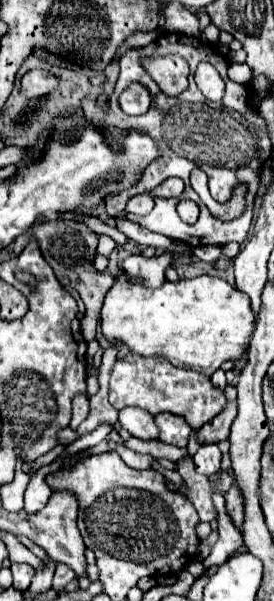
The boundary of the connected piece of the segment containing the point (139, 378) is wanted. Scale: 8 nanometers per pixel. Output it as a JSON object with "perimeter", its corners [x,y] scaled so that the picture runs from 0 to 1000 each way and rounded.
{"perimeter":[[[471,586],[456,596],[427,599],[412,609],[405,636],[398,636],[398,669],[427,682],[456,676],[507,676],[551,689],[624,686],[624,689],[668,692],[682,705],[697,705],[697,712],[726,715],[792,686],[807,686],[814,652],[785,649],[770,632],[712,616],[639,612],[631,606],[609,606],[609,599],[522,596],[522,592],[493,592]]]}

